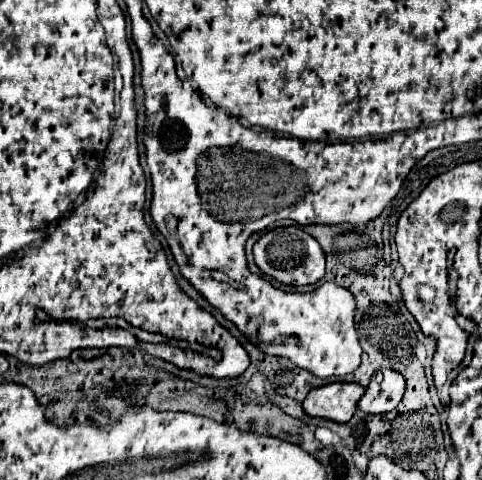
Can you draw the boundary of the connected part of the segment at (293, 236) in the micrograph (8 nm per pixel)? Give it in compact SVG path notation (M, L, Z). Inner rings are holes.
M281 226L265 232L253 246L255 264L271 278L275 278L281 284L291 286L307 286L315 284L325 274L325 254L319 246L319 242L303 232L297 226Z

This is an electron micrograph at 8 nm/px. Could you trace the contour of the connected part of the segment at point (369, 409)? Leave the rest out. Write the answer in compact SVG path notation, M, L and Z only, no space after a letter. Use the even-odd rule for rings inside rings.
M381 368L371 378L365 394L359 398L357 408L365 414L387 414L391 412L405 394L405 380L399 372Z

